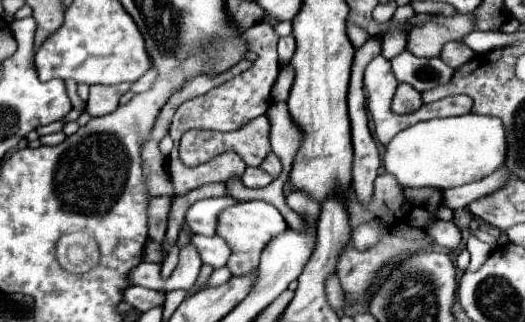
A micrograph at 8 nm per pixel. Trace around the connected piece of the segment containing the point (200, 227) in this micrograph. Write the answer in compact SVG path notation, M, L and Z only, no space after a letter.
M223 195L223 197L209 197L209 199L201 199L195 205L189 207L187 211L187 225L191 227L193 233L201 233L201 235L215 235L217 233L217 219L219 213L231 205L235 205L237 199L233 199L231 195Z

